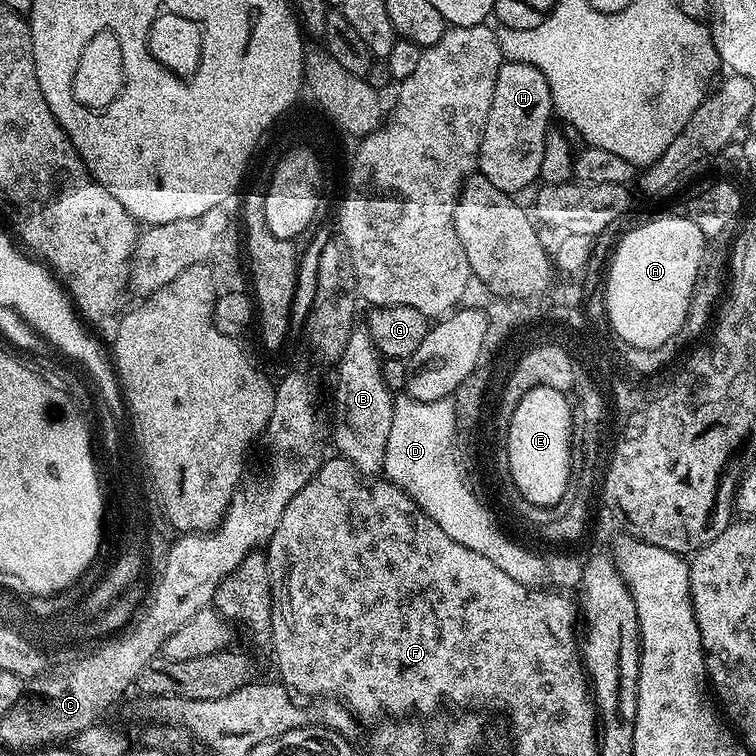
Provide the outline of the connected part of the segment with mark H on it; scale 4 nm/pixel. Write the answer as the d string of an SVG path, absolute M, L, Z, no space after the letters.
M513 60L504 62L494 82L493 102L482 134L479 175L494 182L498 190L509 194L520 194L516 192L523 188L531 189L540 180L543 150L551 120L554 120L554 109L546 74L529 64Z

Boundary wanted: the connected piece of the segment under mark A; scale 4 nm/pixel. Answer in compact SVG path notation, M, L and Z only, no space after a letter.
M671 214L660 216L657 220L648 220L645 224L630 229L628 233L625 231L619 237L606 268L608 281L604 284L604 308L608 311L607 323L610 325L611 335L624 339L630 346L650 349L679 337L686 322L705 247L706 237L693 221Z

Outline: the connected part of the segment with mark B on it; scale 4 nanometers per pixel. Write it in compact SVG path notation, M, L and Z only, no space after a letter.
M367 327L353 328L346 342L346 350L340 355L335 368L336 425L330 428L331 443L332 440L336 443L335 451L349 460L361 477L375 477L384 467L394 392L386 382L381 352L376 348Z

